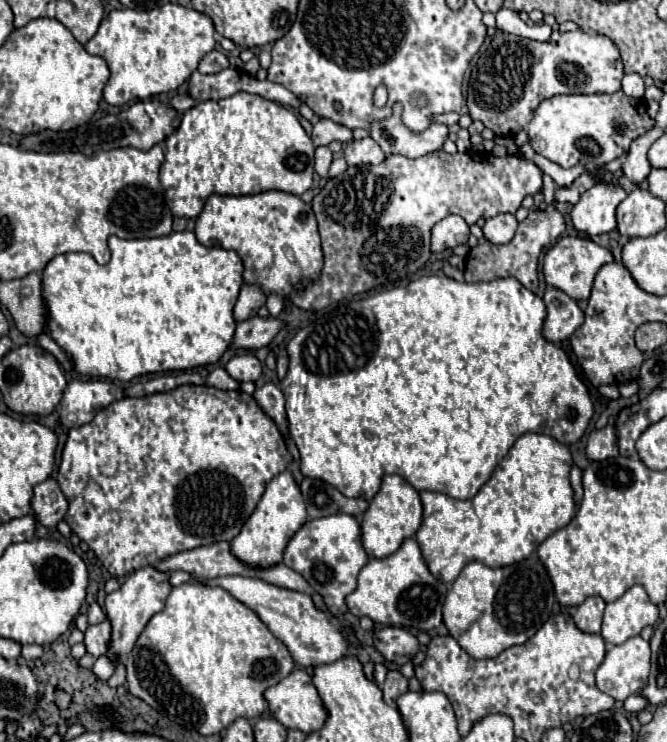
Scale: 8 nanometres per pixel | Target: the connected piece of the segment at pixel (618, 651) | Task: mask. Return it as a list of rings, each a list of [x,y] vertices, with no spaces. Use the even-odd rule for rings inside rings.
[[[639,635],[627,639],[623,645],[607,647],[605,659],[595,671],[597,687],[613,699],[625,701],[647,683],[649,657],[649,643]]]

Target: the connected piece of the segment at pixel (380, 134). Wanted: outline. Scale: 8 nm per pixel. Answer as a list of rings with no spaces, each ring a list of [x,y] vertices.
[[[396,102],[393,106],[393,115],[389,121],[379,121],[371,125],[369,133],[371,137],[381,145],[381,149],[391,155],[403,155],[403,157],[421,157],[433,151],[443,149],[443,143],[449,135],[449,129],[445,125],[429,125],[423,133],[415,133],[407,129],[401,123],[402,106]]]

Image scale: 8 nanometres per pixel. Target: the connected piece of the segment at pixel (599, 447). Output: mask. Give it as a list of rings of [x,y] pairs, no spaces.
[[[605,425],[603,429],[593,429],[587,437],[587,457],[593,461],[603,461],[619,455],[615,427]]]

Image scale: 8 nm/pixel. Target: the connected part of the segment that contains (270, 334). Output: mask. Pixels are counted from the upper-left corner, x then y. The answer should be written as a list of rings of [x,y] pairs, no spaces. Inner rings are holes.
[[[275,317],[245,319],[235,327],[231,349],[261,349],[271,343],[271,339],[279,333],[281,327],[283,323]]]

